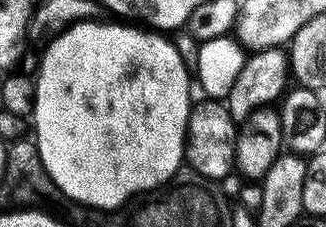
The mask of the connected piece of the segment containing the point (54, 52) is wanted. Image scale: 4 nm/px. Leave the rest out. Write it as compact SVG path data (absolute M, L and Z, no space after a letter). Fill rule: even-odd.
M102 19L79 20L77 24L72 24L63 32L59 32L45 45L47 46L46 53L42 56L42 65L38 68L38 76L36 75L34 85L32 139L38 145L38 153L44 162L44 170L48 170L50 181L61 195L63 192L68 199L75 200L73 203L78 206L117 210L143 194L149 194L169 185L175 179L173 176L177 174L178 167L183 167L186 154L186 127L192 107L192 99L190 100L192 72L191 69L190 72L186 69L186 60L182 57L181 50L170 41L169 35L157 30L147 30L145 27L135 26L130 22L109 24L108 21Z

